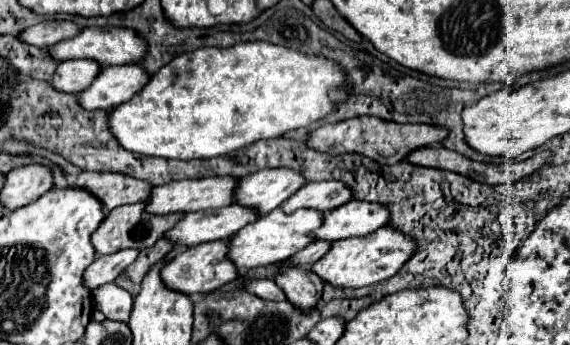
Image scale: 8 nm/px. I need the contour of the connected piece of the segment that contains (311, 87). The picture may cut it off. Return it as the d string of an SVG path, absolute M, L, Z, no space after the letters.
M265 41L239 43L229 49L203 47L183 53L161 67L131 101L111 109L109 131L117 143L131 153L165 159L211 159L237 151L259 139L281 137L299 127L317 123L335 107L329 99L329 91L343 91L343 83L345 73L341 73L337 63Z

